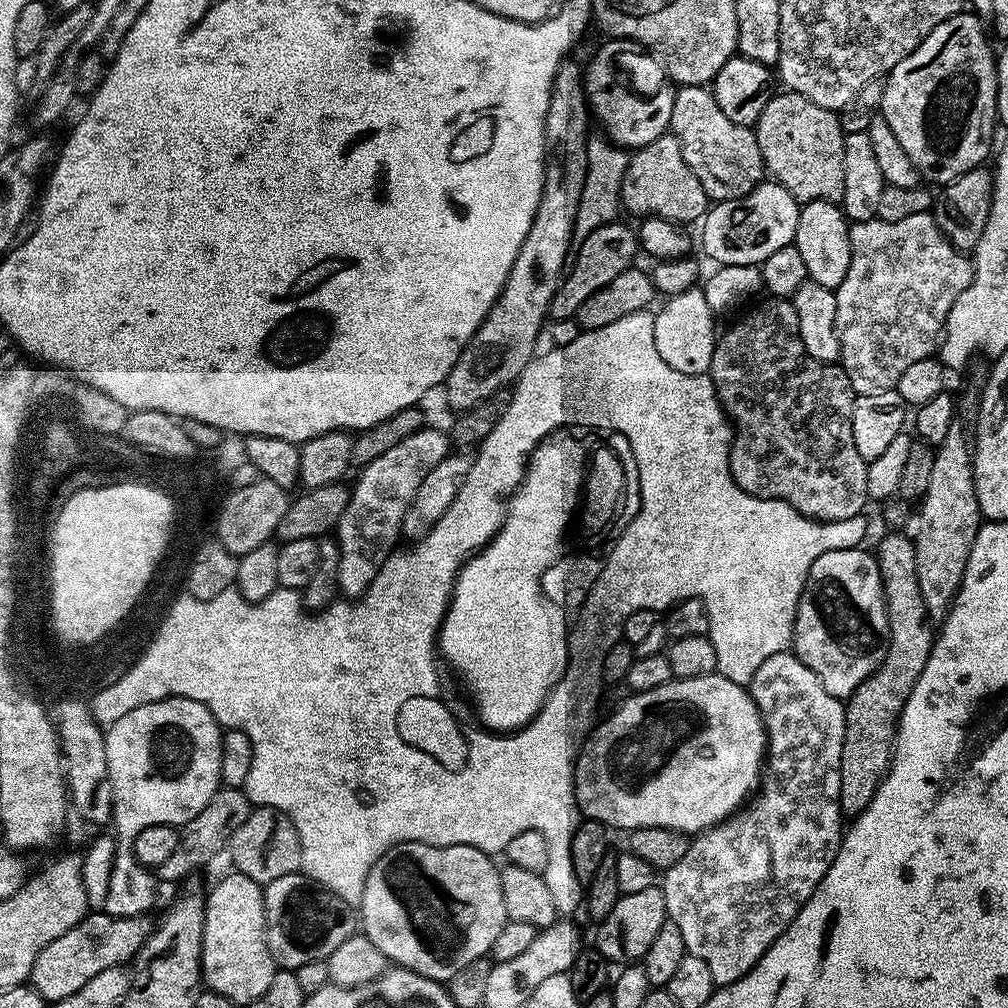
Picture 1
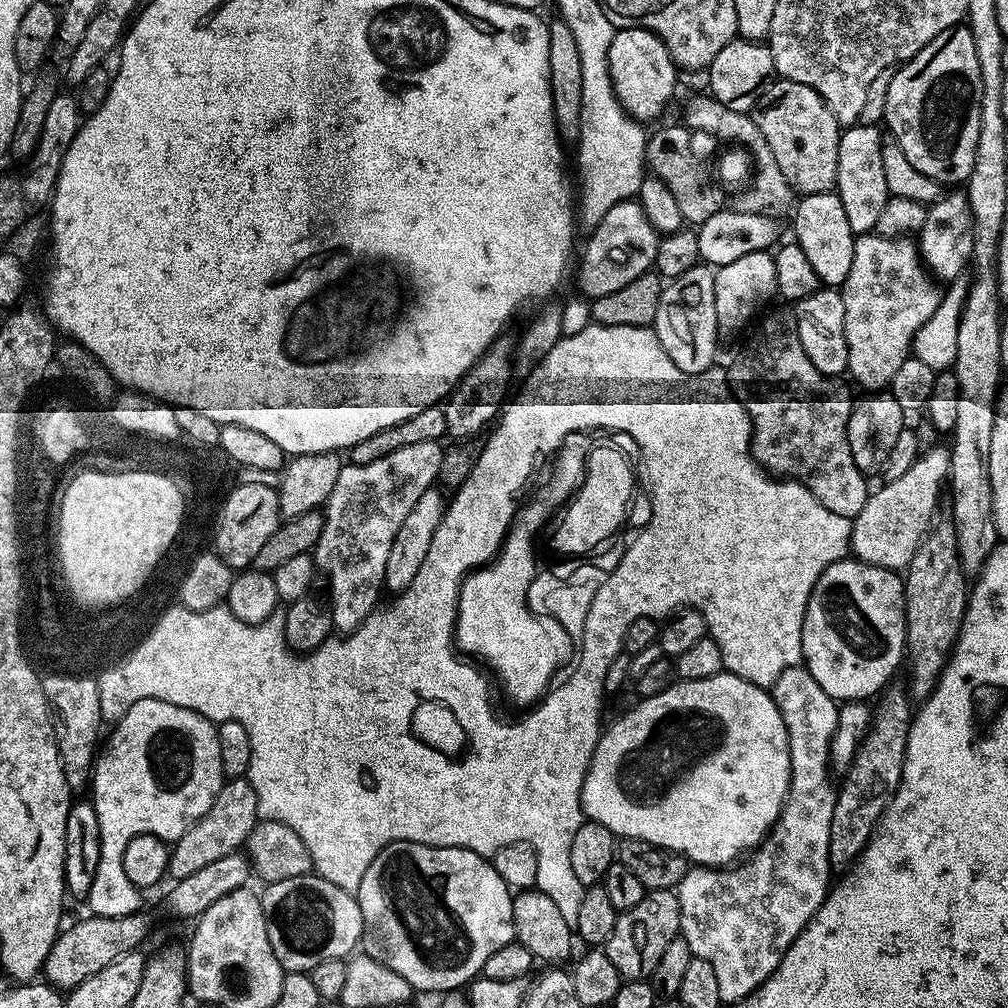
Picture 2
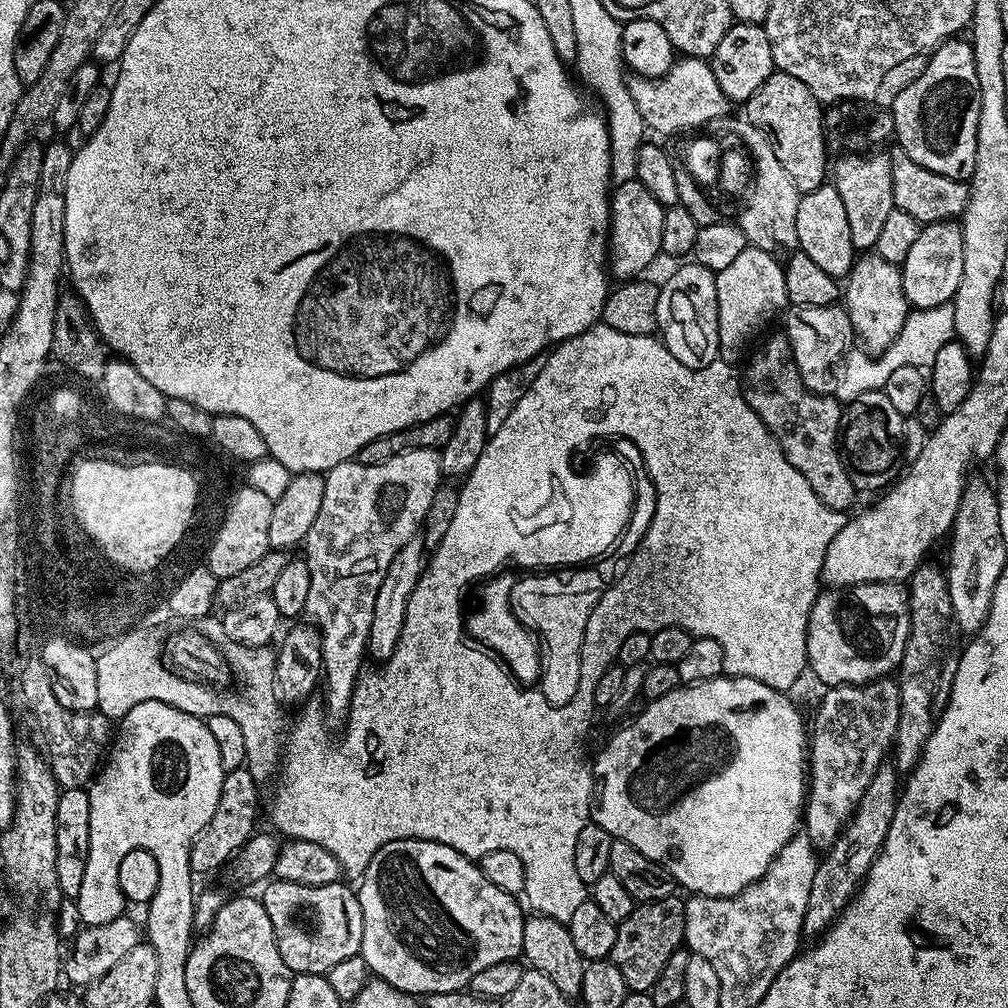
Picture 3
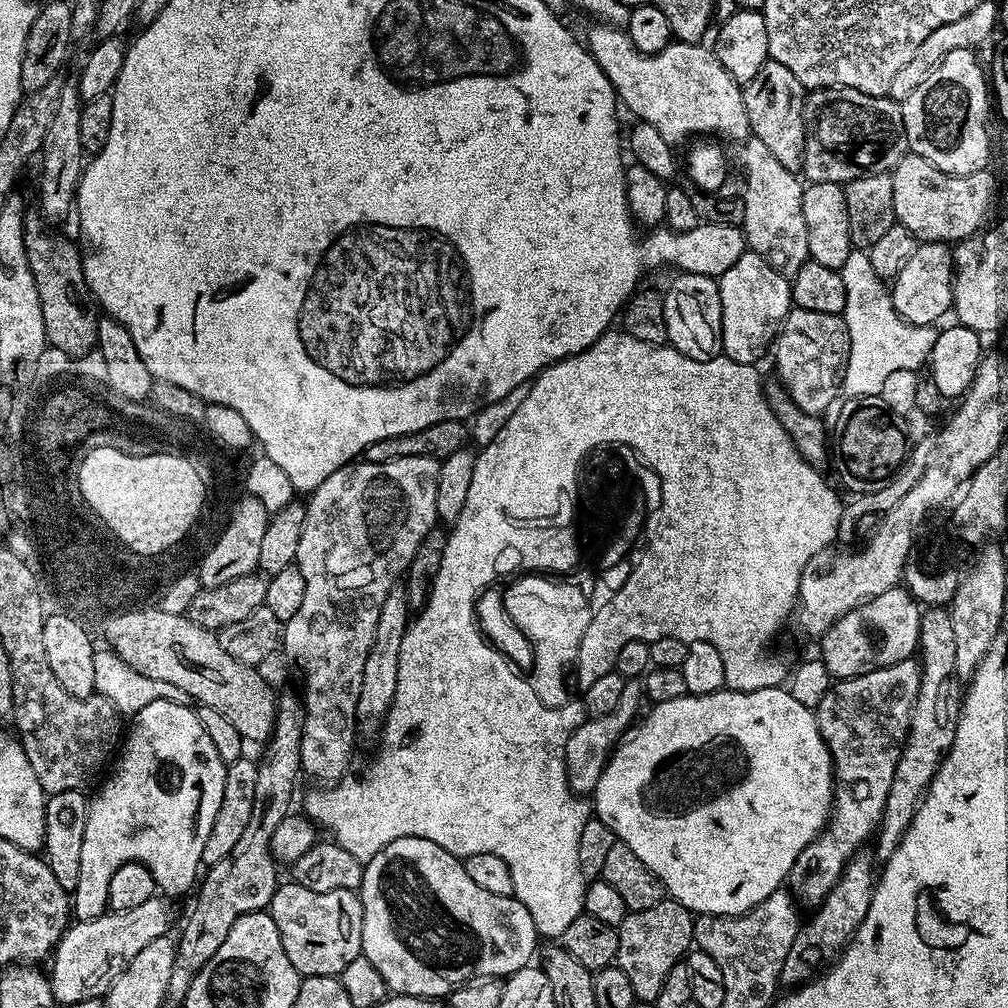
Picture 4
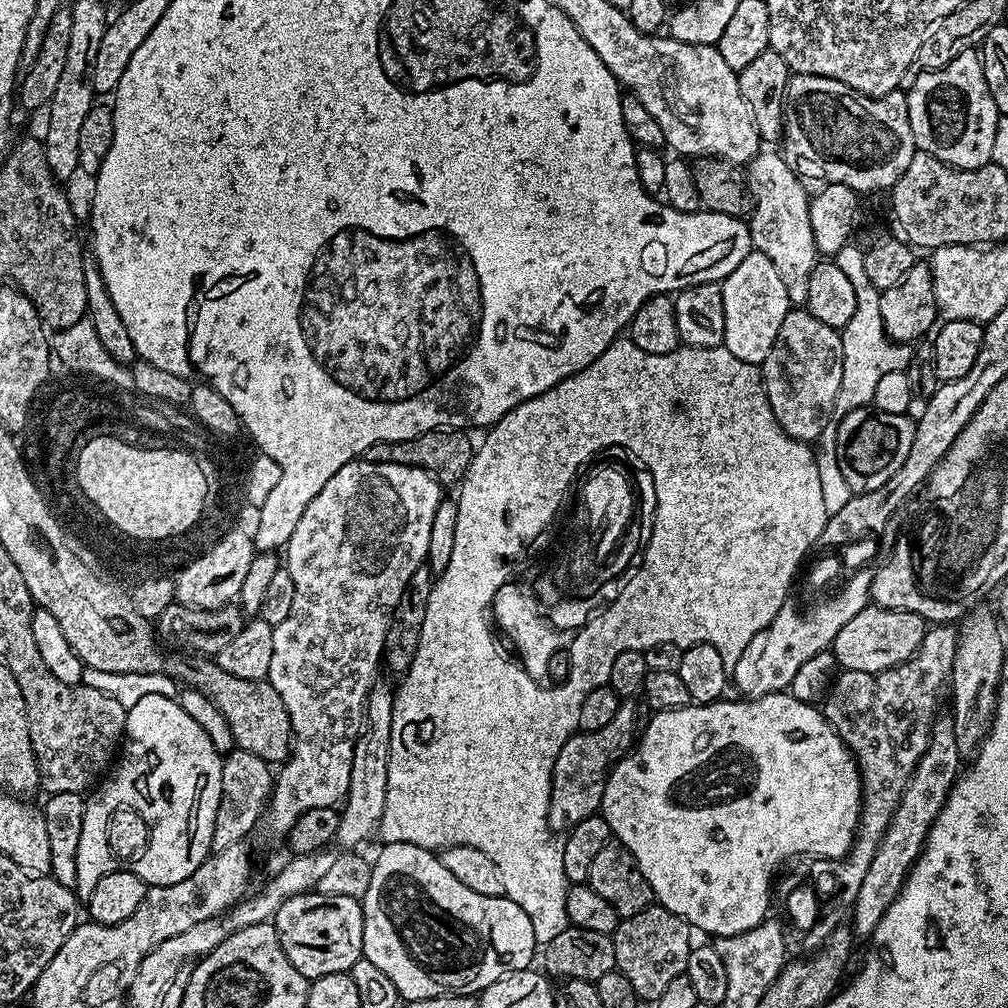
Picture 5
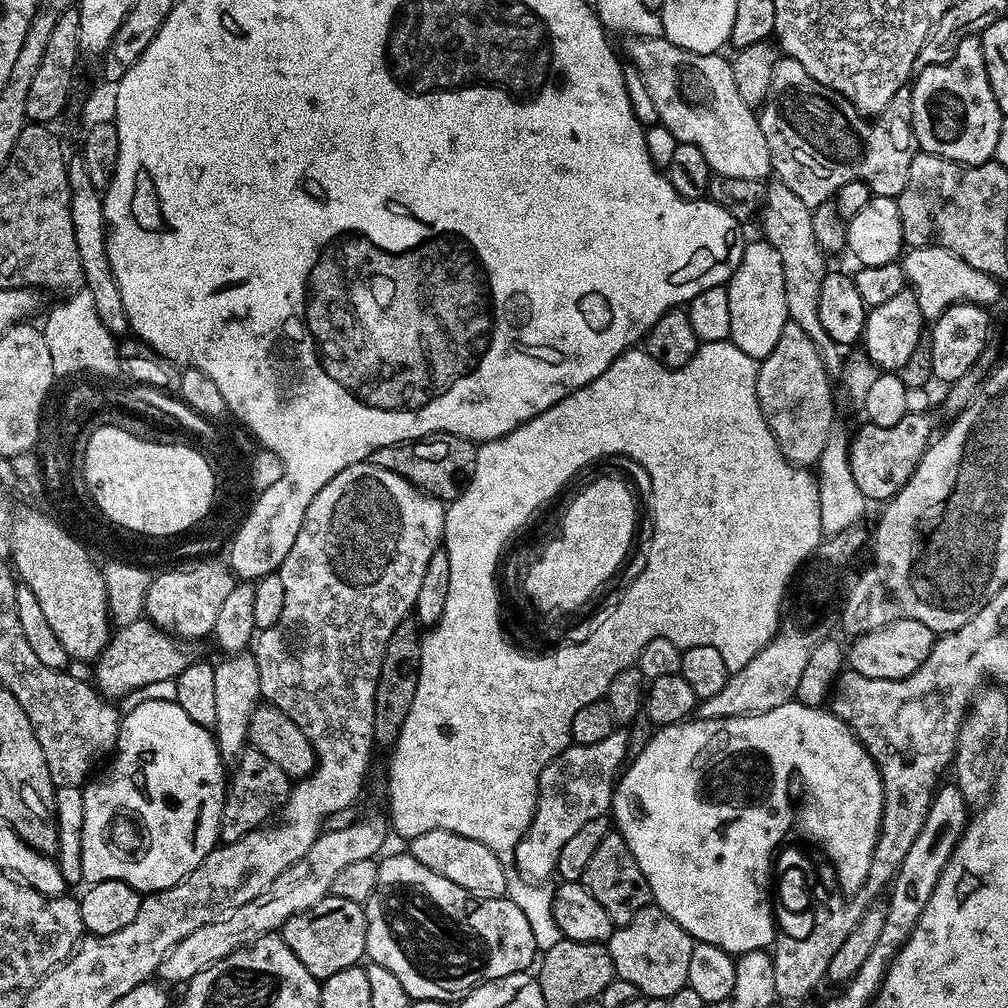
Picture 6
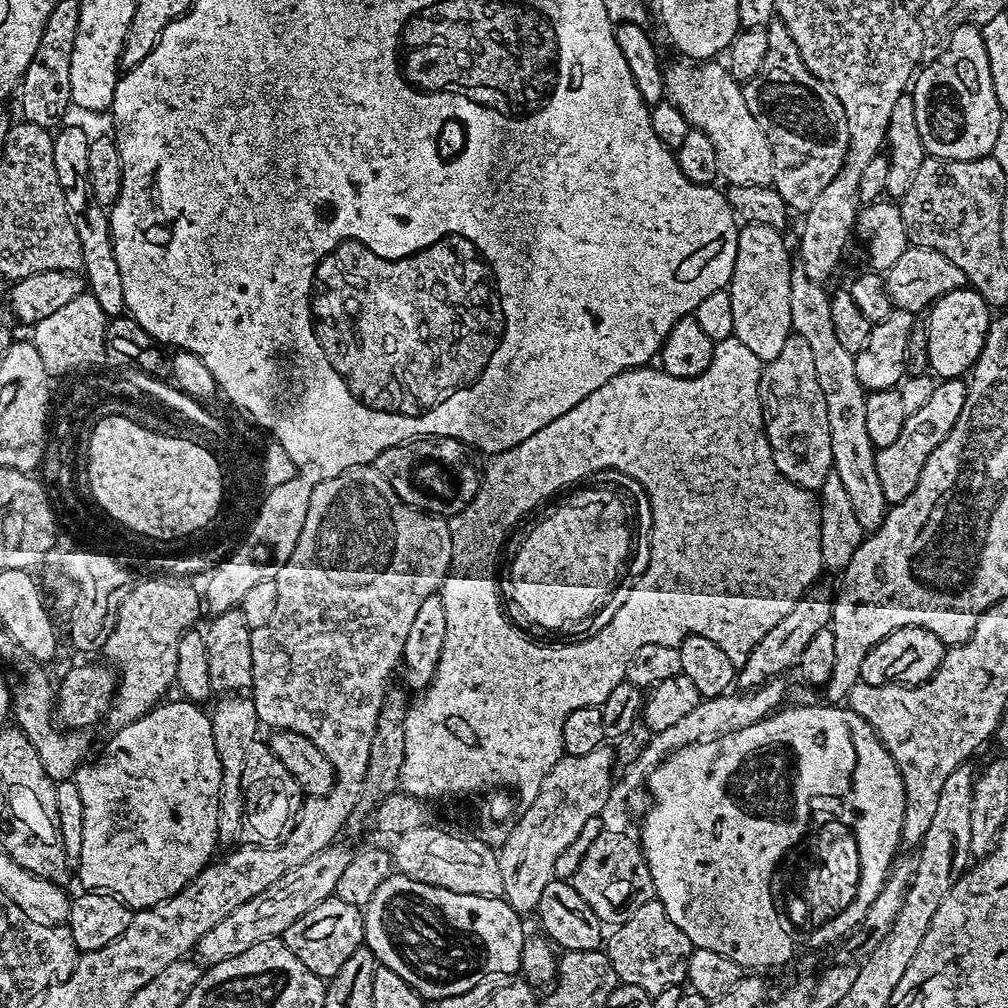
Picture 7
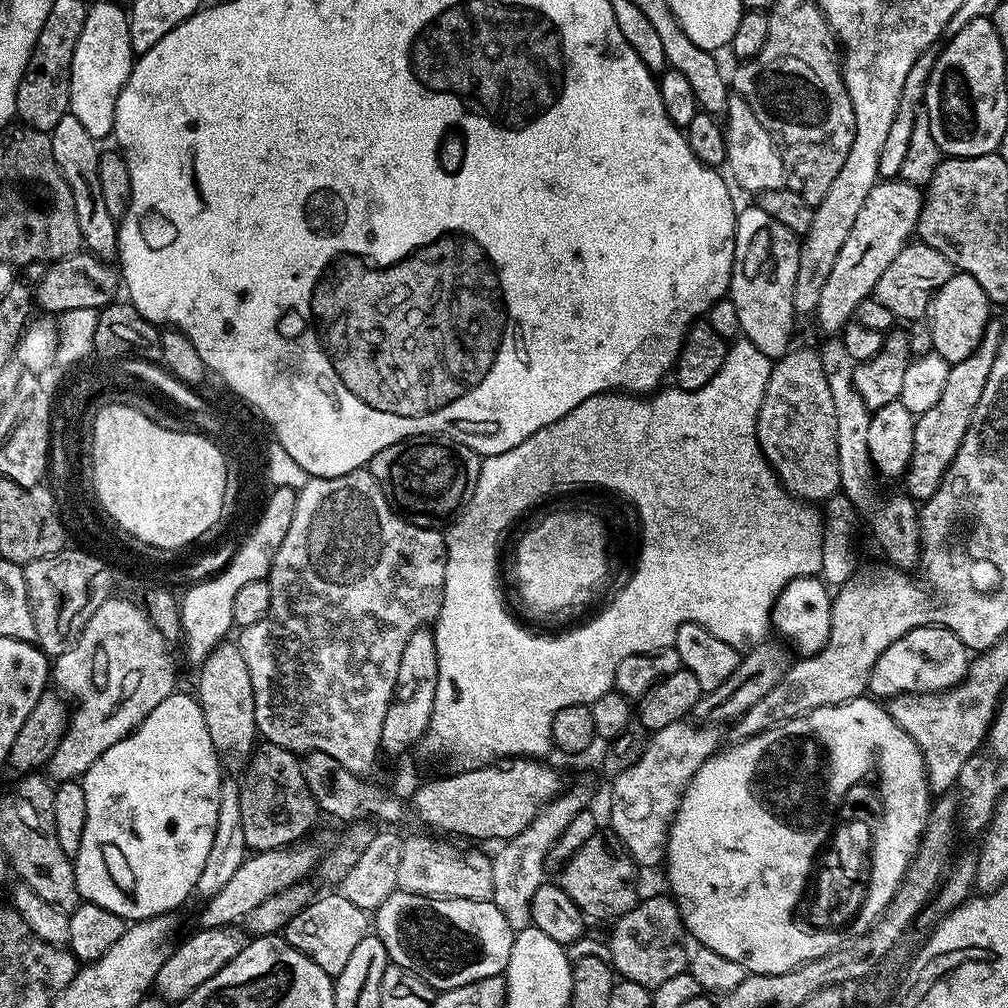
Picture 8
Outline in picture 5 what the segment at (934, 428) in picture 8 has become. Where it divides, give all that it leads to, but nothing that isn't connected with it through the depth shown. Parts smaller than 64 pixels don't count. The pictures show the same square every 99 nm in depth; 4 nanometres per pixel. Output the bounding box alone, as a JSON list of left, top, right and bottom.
[836,406,915,494]

